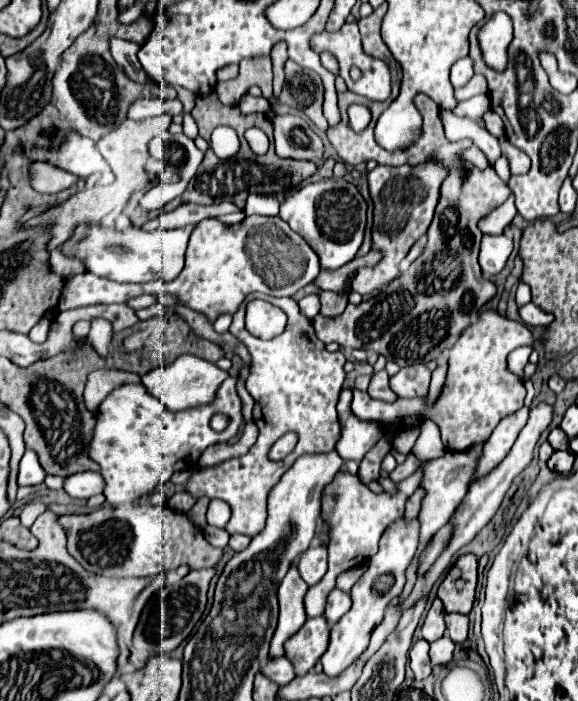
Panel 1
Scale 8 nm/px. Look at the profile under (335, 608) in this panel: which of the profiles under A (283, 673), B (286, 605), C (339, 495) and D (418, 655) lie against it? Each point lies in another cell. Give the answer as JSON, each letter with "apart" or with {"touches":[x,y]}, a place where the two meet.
{"A":"apart","B":"apart","C":{"touches":[326,600]},"D":"apart"}

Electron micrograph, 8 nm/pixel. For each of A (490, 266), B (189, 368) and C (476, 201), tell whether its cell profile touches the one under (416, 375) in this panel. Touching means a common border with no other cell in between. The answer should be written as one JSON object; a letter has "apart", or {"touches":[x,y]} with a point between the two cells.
{"A":"apart","B":"apart","C":{"touches":[414,363]}}

